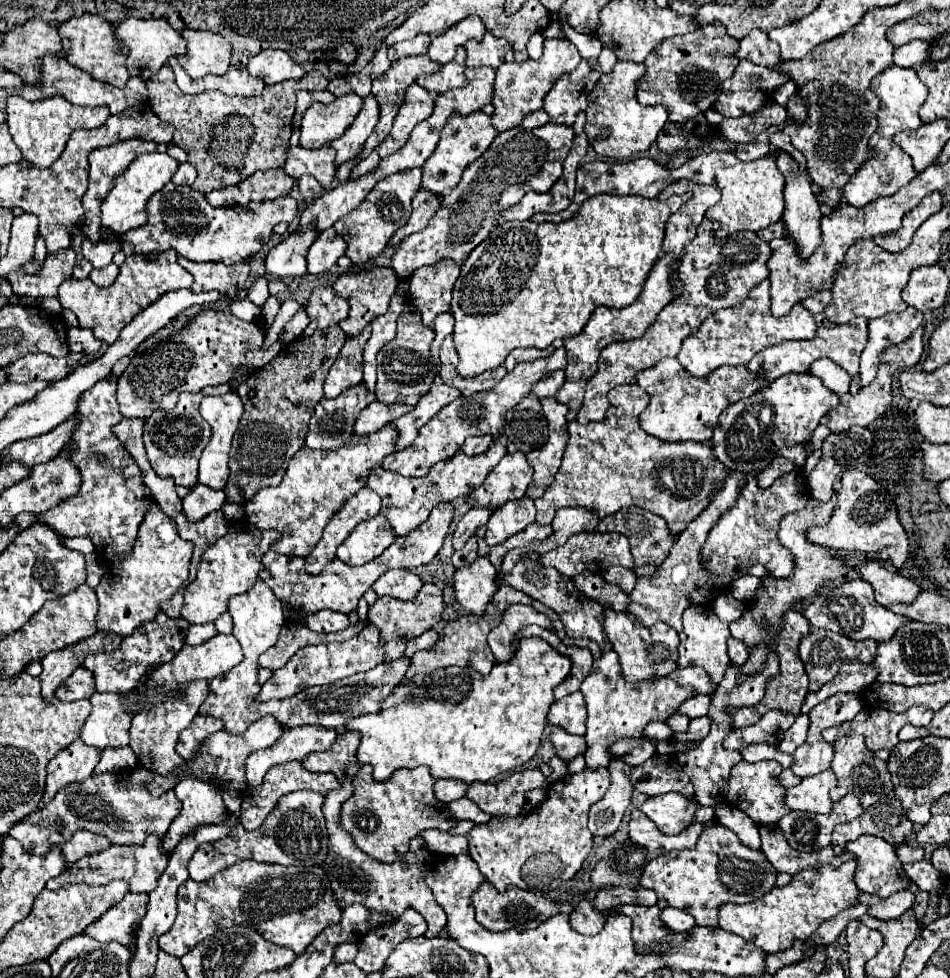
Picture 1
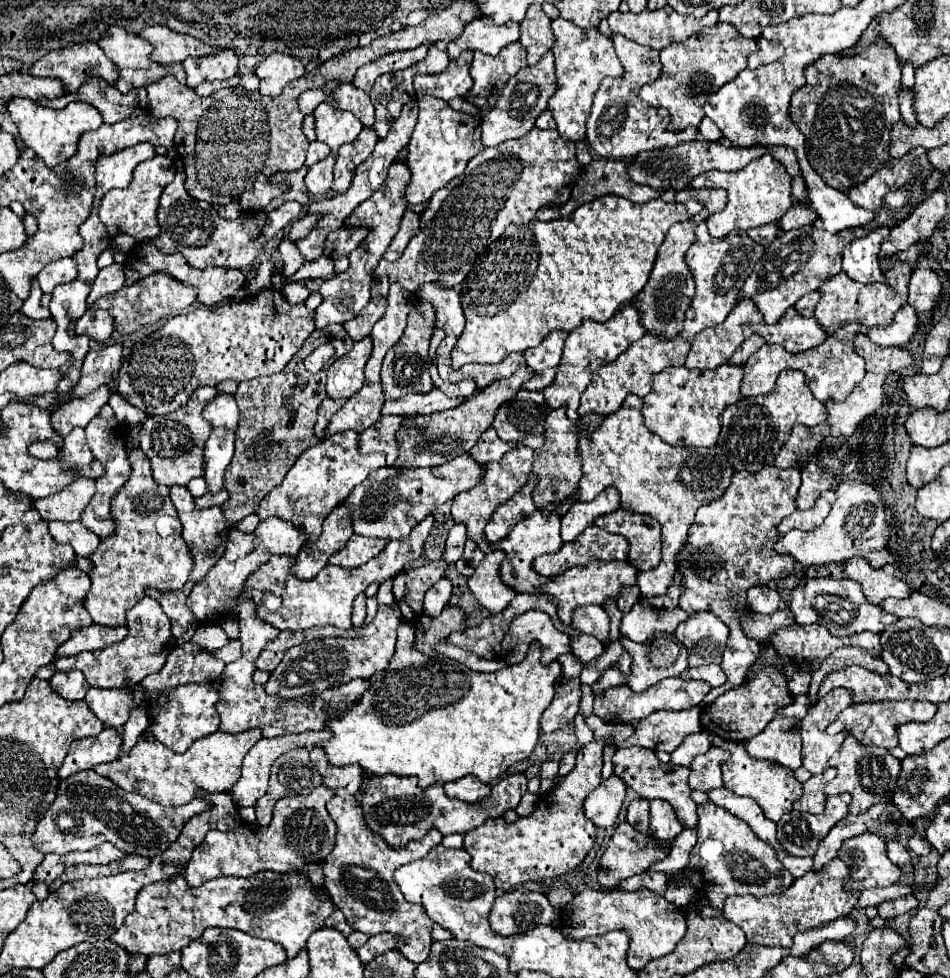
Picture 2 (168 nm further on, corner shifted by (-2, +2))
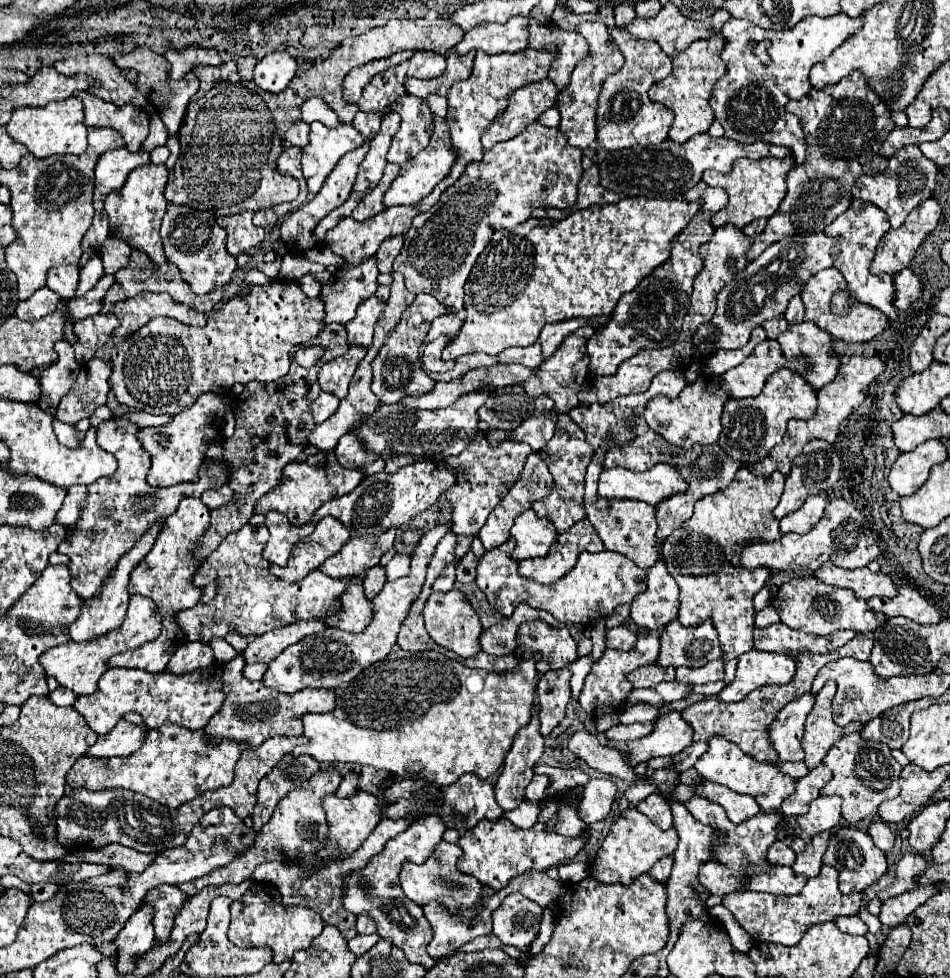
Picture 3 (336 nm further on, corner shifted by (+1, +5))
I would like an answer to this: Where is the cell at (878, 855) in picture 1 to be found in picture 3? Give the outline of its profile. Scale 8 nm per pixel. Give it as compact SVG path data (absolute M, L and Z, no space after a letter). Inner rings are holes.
M841 826L833 832L827 852L823 854L823 864L833 866L839 872L839 890L841 894L851 894L851 892L861 892L873 882L877 882L885 872L887 872L887 860L885 854L867 838L867 832L857 830L853 826Z

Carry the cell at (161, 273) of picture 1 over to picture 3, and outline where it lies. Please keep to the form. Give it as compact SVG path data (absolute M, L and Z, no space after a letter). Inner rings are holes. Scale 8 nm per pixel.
M143 292L135 298L127 298L123 302L117 302L113 306L113 314L119 318L121 326L113 332L113 336L129 336L135 330L139 330L143 324L147 324L153 318L167 316L175 318L189 326L205 326L207 316L203 312L187 310L187 306L179 306L171 300L169 294L151 294Z

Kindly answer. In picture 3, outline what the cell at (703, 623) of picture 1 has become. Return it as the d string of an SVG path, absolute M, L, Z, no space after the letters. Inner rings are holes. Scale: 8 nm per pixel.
M675 620L661 634L661 650L659 650L657 666L701 668L707 662L717 660L719 656L721 656L721 648L711 622L703 622L699 626L687 628L679 620Z

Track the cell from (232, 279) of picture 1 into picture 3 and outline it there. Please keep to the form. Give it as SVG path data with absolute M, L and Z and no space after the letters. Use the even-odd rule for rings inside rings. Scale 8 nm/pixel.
M133 250L129 264L115 274L115 284L107 290L107 294L103 298L103 308L99 310L99 314L109 314L111 306L115 302L127 300L131 296L137 296L139 292L167 292L167 294L171 294L171 298L175 302L185 304L185 306L189 306L193 310L199 310L199 312L211 312L221 302L221 298L223 298L223 290L211 290L211 294L205 294L205 296L191 294L189 286L179 278L179 270L175 270L175 266L171 266L169 262L165 262L163 266L155 266L143 252Z

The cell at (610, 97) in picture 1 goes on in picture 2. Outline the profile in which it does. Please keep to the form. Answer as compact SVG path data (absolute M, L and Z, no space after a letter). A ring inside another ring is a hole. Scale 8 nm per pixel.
M614 33L614 49L624 65L624 77L604 79L596 91L592 111L586 123L586 139L590 147L604 159L622 159L632 157L642 151L674 147L679 143L696 139L698 131L692 127L680 133L668 131L670 113L662 107L650 107L638 97L638 91L644 83L658 79L662 63L656 49L640 47L638 43Z

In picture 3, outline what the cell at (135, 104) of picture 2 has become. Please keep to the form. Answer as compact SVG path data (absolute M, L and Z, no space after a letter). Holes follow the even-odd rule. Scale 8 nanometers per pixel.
M83 92L83 106L85 106L85 126L95 128L115 128L125 142L129 152L139 152L147 134L149 134L149 116L139 108L125 104L115 106L109 104L91 92Z

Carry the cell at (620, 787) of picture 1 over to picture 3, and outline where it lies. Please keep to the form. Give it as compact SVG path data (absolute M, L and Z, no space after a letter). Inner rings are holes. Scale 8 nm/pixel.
M589 780L579 804L579 818L589 826L603 820L611 810L617 786L611 780Z

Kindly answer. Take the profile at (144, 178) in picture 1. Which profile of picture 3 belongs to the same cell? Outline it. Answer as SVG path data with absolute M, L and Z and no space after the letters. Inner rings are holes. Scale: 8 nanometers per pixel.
M147 164L139 170L133 170L121 190L115 190L105 200L105 212L109 214L111 234L125 240L131 248L145 252L153 264L165 262L165 252L159 236L159 226L167 210L167 200L163 188L167 184L167 168L163 164Z

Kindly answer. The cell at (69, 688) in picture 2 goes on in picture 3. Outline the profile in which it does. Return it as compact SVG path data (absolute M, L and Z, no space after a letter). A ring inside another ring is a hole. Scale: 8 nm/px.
M59 686L57 690L53 690L53 692L49 692L49 698L53 700L53 704L55 706L73 706L73 702L75 702L75 694L71 694L71 690L67 690L67 688L63 688L63 686Z

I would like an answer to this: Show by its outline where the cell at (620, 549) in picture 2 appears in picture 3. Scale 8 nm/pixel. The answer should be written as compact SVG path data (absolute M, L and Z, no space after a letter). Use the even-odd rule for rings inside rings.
M589 520L577 522L571 530L557 536L555 544L551 546L549 554L543 558L531 558L519 562L519 574L523 578L541 582L541 584L553 584L561 580L577 562L577 556L583 550L589 552L601 552L605 546L601 538L595 534L595 528Z

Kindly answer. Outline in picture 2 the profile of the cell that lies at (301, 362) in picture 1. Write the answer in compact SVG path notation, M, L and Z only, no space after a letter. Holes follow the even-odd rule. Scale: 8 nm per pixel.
M330 325L326 329L314 331L282 373L256 377L238 385L236 401L240 407L240 425L236 431L236 453L224 475L224 489L230 497L222 505L222 511L232 525L246 515L256 513L264 495L282 483L284 475L294 465L298 455L314 443L312 421L316 419L318 405L326 397L326 369L316 375L308 373L304 367L304 359L314 351L314 347L324 343L330 343L336 349L332 357L332 361L336 361L352 347L354 341L342 325Z

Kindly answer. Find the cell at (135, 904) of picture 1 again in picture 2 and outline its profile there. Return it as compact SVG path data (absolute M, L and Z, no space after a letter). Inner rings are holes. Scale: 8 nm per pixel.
M258 871L250 877L218 877L200 887L188 887L180 875L172 883L152 883L136 895L136 907L112 941L128 953L164 955L180 951L200 939L208 927L228 927L244 931L252 937L280 943L288 959L292 959L308 941L308 937L324 927L326 917L334 911L334 901L322 887L314 887L300 871L276 873Z

